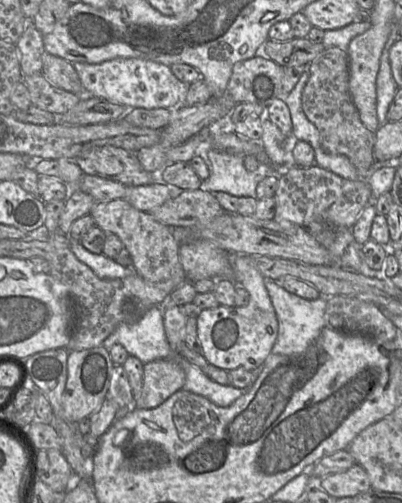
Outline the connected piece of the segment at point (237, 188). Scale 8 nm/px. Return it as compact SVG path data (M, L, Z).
M210 148L206 151L209 159L209 177L202 181L200 188L210 192L226 192L237 197L255 197L256 187L267 173L250 172L243 165L240 154Z

